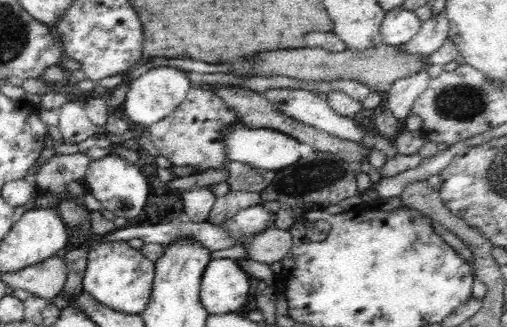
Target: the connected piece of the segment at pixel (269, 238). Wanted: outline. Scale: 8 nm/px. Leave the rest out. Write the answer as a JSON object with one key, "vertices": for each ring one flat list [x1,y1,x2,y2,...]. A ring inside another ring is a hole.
{"vertices":[[277,227,265,229,259,235,255,235,249,243,243,243,249,260,269,266,281,262,289,254,291,246,291,232]]}

